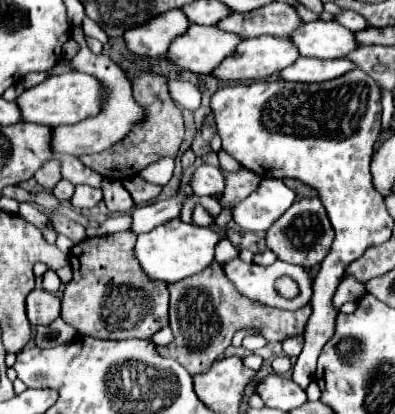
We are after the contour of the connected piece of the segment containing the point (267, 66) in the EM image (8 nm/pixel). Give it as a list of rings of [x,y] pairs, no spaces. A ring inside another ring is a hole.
[[[263,35],[257,39],[245,39],[239,43],[235,55],[227,57],[213,75],[225,81],[265,79],[279,75],[285,67],[299,59],[299,51],[289,39]]]

